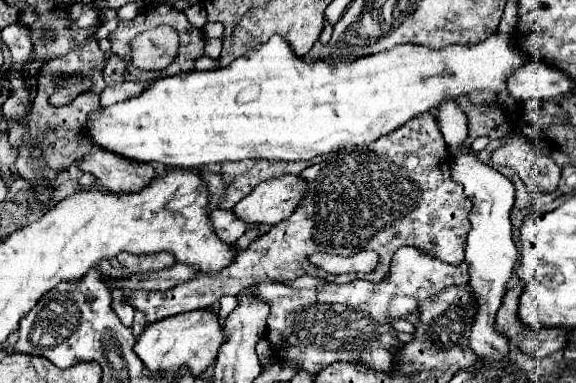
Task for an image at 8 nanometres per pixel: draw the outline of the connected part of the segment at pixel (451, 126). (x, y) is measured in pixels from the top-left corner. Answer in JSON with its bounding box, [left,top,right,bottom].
[439,101,517,367]

